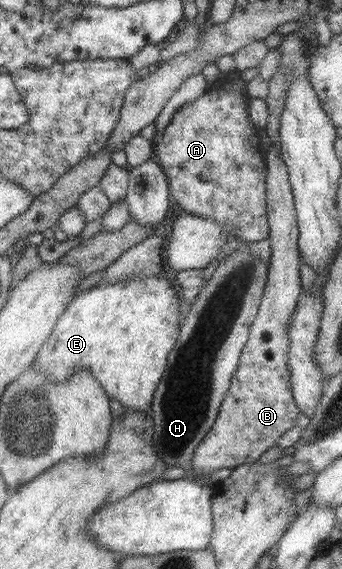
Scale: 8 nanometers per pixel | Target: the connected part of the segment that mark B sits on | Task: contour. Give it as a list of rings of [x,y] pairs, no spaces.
[[[273,143],[267,147],[266,163],[268,164],[268,220],[270,224],[270,242],[272,256],[270,259],[270,272],[268,275],[268,285],[264,295],[264,301],[260,307],[260,313],[253,322],[250,331],[250,340],[244,347],[240,366],[237,373],[233,376],[231,387],[225,396],[223,405],[220,409],[217,421],[213,424],[212,430],[197,448],[193,458],[195,471],[209,473],[217,469],[236,468],[243,464],[251,464],[260,461],[261,457],[272,447],[277,445],[277,441],[291,431],[300,422],[301,410],[297,405],[293,391],[291,369],[289,369],[289,354],[292,349],[292,321],[303,291],[303,281],[301,281],[301,254],[298,243],[300,242],[300,227],[298,220],[298,209],[290,178],[289,168],[284,161],[282,147],[277,149]]]

